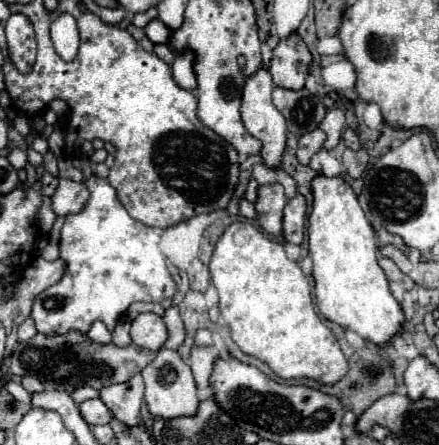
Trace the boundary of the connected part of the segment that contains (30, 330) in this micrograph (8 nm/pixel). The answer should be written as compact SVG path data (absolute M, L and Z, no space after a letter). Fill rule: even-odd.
M26 318L26 320L22 322L22 326L18 328L18 340L20 340L20 342L26 342L26 340L34 338L36 334L38 334L38 330L36 330L36 324L34 324L32 318Z

